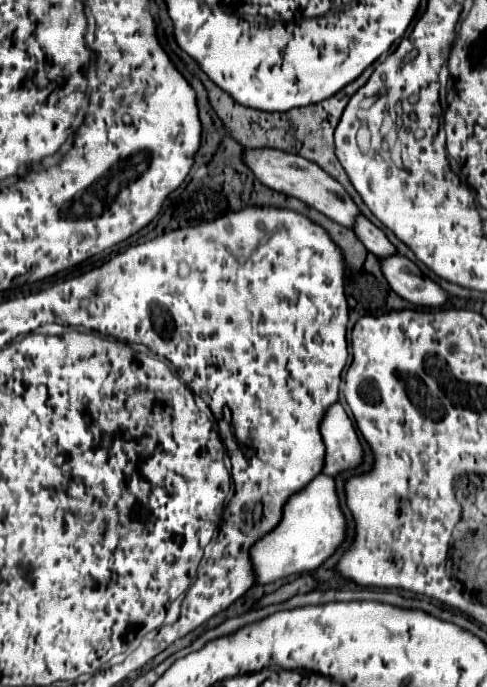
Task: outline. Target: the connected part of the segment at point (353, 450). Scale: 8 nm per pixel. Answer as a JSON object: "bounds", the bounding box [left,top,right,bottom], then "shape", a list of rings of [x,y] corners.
{"bounds":[321,403,363,477],"shape":[[[339,403],[329,407],[329,411],[325,413],[321,423],[321,435],[327,447],[323,467],[325,475],[335,477],[341,471],[357,469],[363,463],[363,445],[359,443],[357,431]]]}

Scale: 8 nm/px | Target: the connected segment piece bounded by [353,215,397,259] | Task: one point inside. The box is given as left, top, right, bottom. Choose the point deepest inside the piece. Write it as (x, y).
(372, 237)

